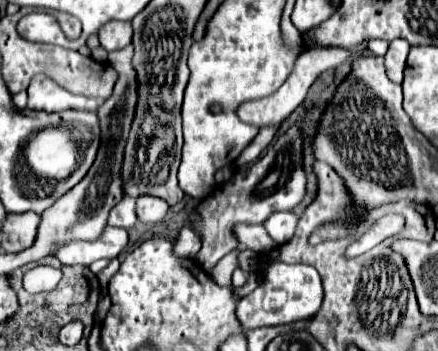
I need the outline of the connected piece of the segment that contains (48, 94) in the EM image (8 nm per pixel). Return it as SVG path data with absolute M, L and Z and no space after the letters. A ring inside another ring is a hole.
M37 75L31 79L27 89L29 103L27 107L33 111L65 111L65 109L81 109L81 111L97 111L99 101L91 97L73 95L61 89L55 81L45 75Z

